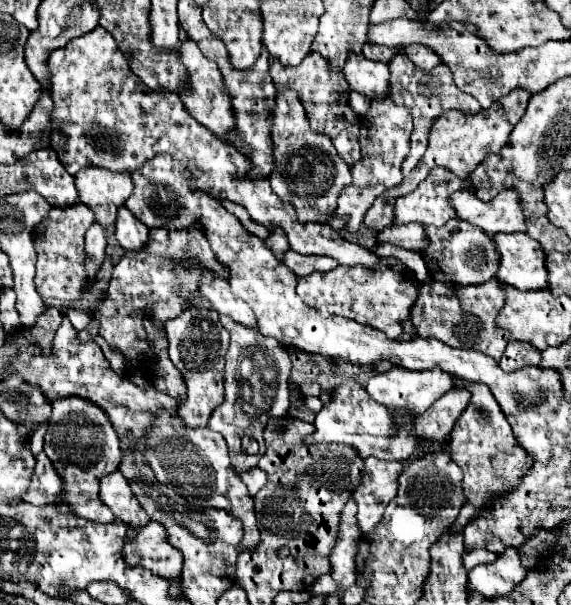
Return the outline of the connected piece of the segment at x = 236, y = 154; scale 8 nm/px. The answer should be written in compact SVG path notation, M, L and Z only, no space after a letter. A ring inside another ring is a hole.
M95 27L87 35L69 41L67 47L55 49L49 57L49 71L51 71L51 93L53 93L51 123L53 125L71 123L71 127L53 127L51 147L57 151L61 163L67 167L67 171L71 175L75 175L85 165L97 165L97 167L105 167L111 171L125 171L125 169L135 171L155 153L159 153L159 151L171 153L177 161L181 161L185 167L191 169L193 177L197 179L197 187L201 191L205 191L207 195L211 195L215 199L229 199L233 203L243 205L249 211L249 215L253 217L253 221L257 221L269 229L281 227L287 233L287 239L289 239L289 245L293 251L299 251L303 255L327 255L327 257L337 259L341 265L349 265L349 267L353 267L353 265L377 267L379 265L379 261L381 261L379 255L375 255L373 251L369 251L357 243L347 241L345 237L337 235L329 225L299 223L293 205L283 203L271 191L267 179L265 181L245 179L245 173L249 169L247 157L233 145L217 139L215 133L209 133L205 129L205 125L197 123L191 117L191 113L183 107L177 93L145 89L145 85L141 85L141 81L137 81L137 75L131 73L129 63L125 61L125 55L121 53L121 49L117 47L115 39L111 37L111 33L107 29ZM233 177L239 177L239 181L235 183Z

